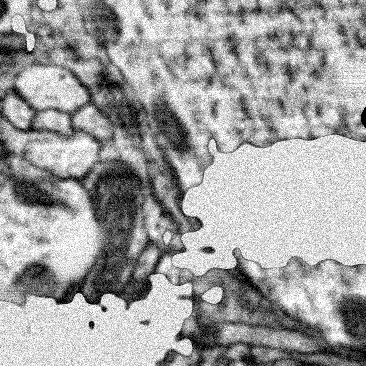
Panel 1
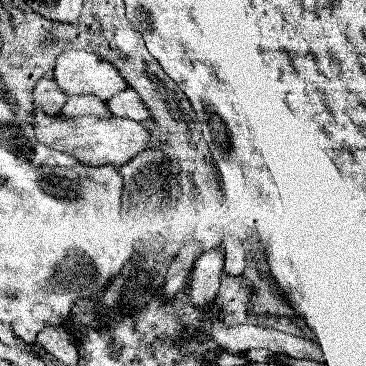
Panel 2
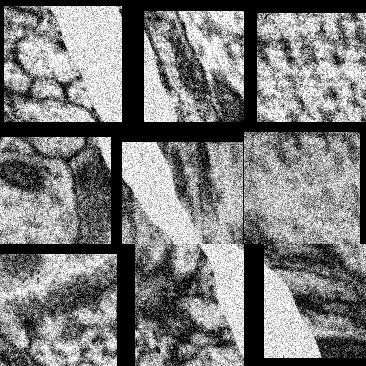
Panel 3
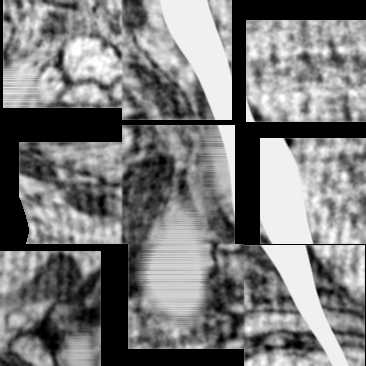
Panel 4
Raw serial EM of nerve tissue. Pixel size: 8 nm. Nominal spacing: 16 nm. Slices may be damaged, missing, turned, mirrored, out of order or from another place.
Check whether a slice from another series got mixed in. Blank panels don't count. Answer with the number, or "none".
none

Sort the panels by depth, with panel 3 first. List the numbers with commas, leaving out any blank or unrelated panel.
3, 2, 4, 1

